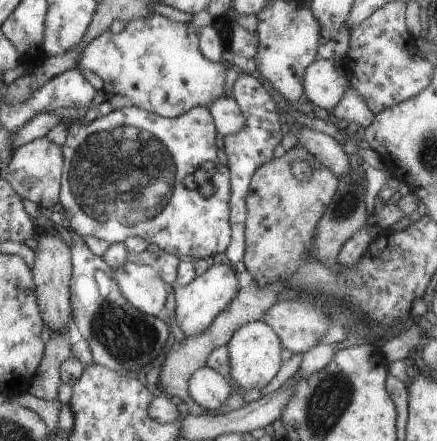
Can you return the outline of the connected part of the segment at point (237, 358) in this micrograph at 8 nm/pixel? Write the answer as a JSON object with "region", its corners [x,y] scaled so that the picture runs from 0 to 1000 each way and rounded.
{"region":[[[574,728],[545,744],[517,776],[522,819],[526,825],[529,866],[556,884],[613,884],[611,868],[634,848],[648,823],[638,810],[645,785],[638,764],[613,735],[602,728]]]}

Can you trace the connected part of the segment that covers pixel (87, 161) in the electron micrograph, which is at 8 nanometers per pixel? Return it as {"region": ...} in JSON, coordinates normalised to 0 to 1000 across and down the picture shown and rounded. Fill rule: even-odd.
{"region":[[[449,240],[426,249],[419,259],[403,265],[366,265],[362,259],[334,252],[314,243],[277,243],[261,247],[240,261],[224,261],[215,272],[195,283],[183,270],[165,272],[151,290],[153,304],[146,324],[137,331],[142,340],[142,392],[137,399],[137,433],[133,458],[140,463],[149,497],[146,522],[169,524],[183,537],[213,535],[245,546],[249,553],[279,549],[284,540],[314,533],[332,549],[350,551],[362,558],[366,569],[394,576],[396,580],[442,580],[442,585],[474,585],[497,571],[513,571],[524,558],[526,508],[524,508],[524,465],[522,449],[529,415],[522,410],[524,388],[517,376],[501,376],[494,363],[497,338],[492,333],[492,288],[483,259],[467,240]],[[478,365],[492,376],[492,395],[481,404],[492,422],[487,444],[460,449],[449,429],[428,431],[414,417],[416,404],[432,392],[442,392],[462,367]]]}

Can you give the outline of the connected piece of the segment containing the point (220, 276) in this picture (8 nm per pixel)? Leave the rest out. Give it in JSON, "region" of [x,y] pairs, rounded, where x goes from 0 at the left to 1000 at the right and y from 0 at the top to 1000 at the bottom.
{"region":[[[487,596],[432,644],[398,653],[398,721],[421,760],[455,757],[533,680],[547,658],[529,601]]]}

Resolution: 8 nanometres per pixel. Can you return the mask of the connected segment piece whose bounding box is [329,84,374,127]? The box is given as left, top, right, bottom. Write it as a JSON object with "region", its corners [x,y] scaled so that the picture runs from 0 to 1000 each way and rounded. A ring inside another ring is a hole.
{"region":[[[801,190],[783,213],[776,231],[753,254],[776,272],[812,277],[812,281],[831,288],[844,286],[856,265],[856,254],[840,240],[838,231],[831,231],[831,224]]]}

